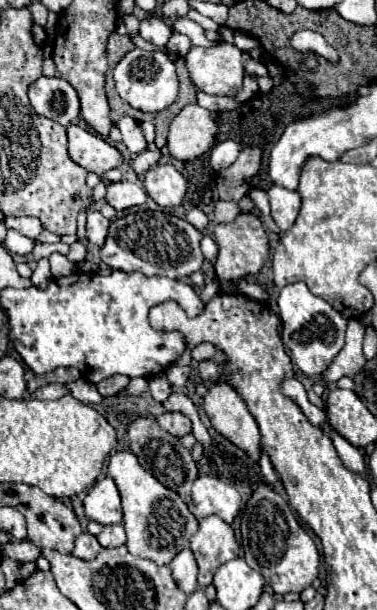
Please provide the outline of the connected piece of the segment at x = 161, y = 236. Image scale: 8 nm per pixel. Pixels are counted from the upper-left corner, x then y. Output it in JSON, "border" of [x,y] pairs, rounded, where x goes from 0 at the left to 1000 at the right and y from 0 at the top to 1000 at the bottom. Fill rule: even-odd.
{"border":[[[353,346],[332,356],[300,359],[279,402],[263,408],[263,421],[294,441],[310,444],[363,444],[385,454],[427,451],[448,457],[485,457],[533,441],[538,415],[533,415],[533,389],[507,366],[480,356],[464,356],[438,346]]]}

